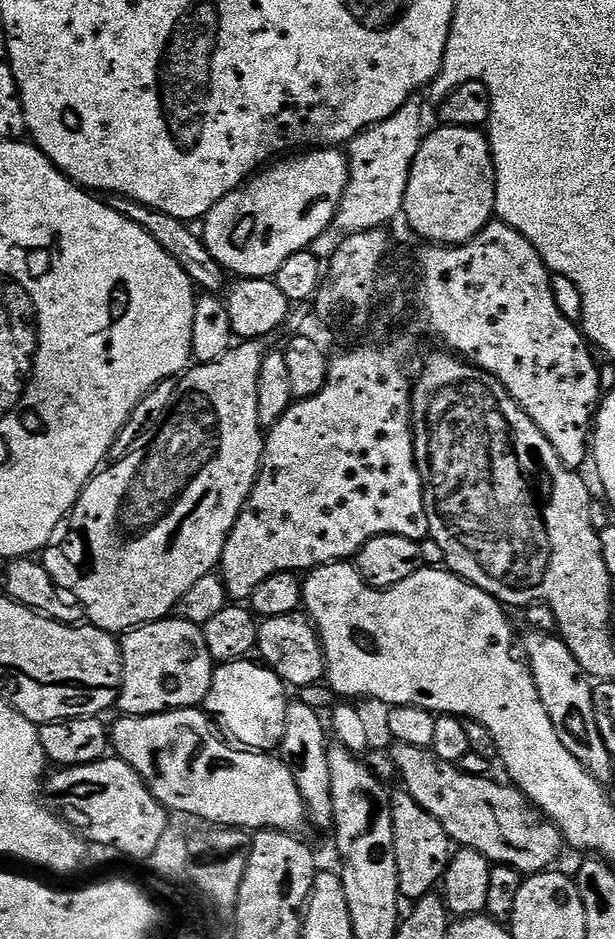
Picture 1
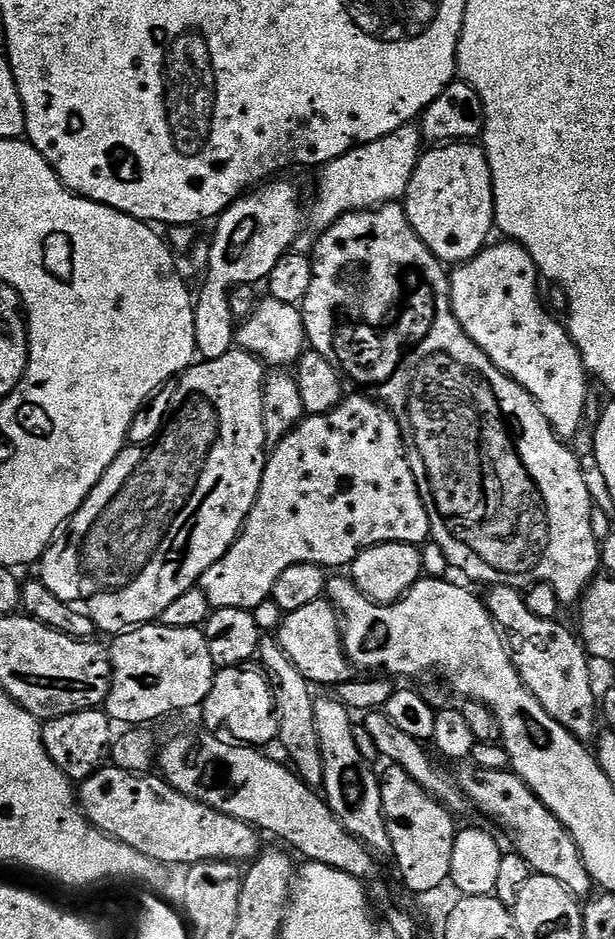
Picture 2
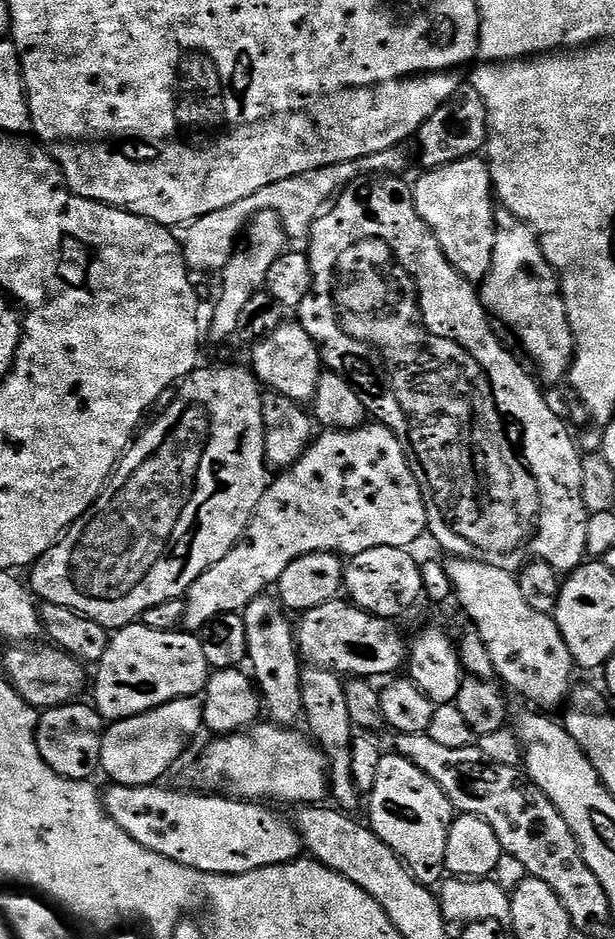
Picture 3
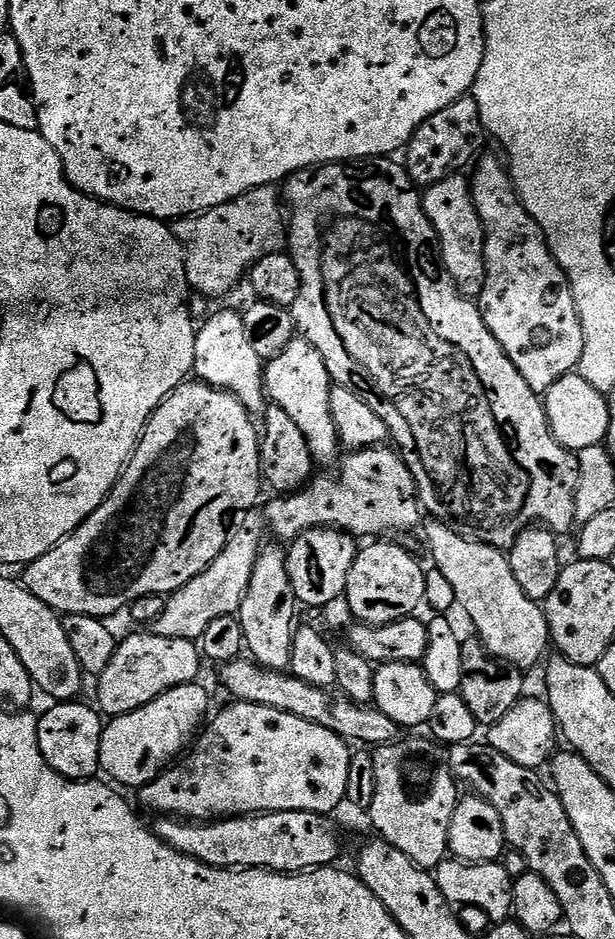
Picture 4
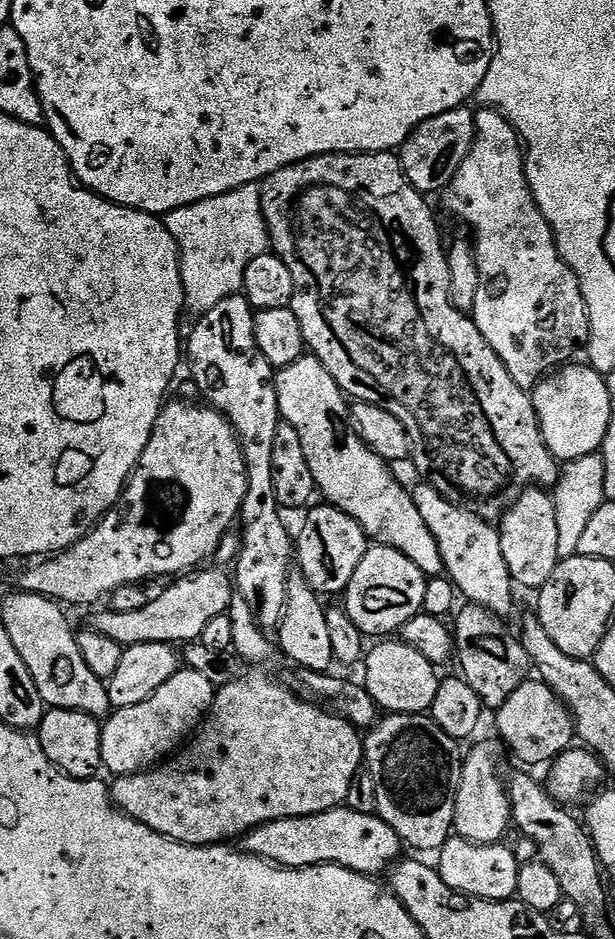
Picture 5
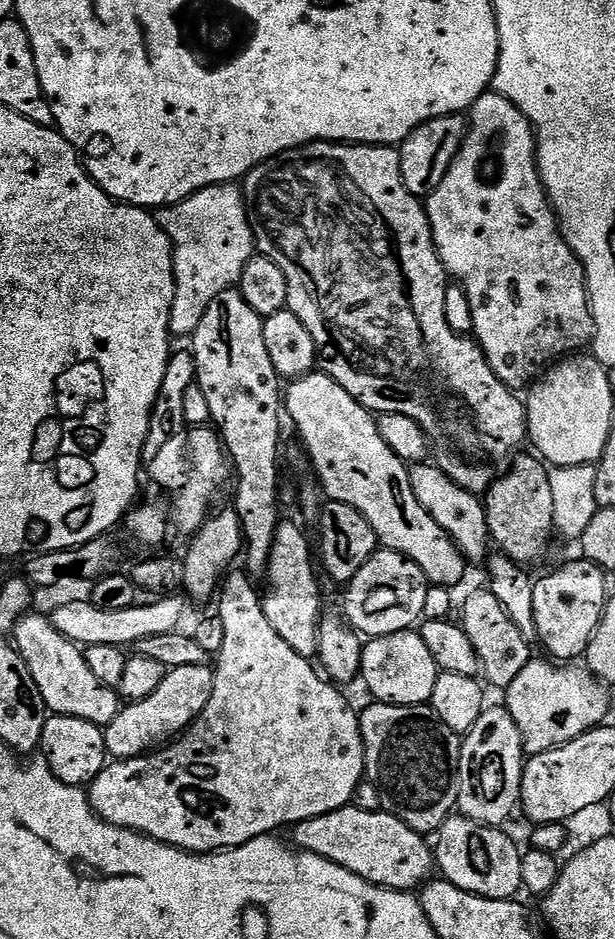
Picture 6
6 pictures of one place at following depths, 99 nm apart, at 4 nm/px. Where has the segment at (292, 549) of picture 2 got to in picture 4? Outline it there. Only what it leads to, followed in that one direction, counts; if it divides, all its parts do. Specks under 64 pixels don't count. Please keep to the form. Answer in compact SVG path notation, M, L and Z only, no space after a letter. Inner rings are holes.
M381 446L352 450L347 455L339 461L339 464L341 463L340 476L313 475L310 483L300 491L272 498L276 500L263 505L263 508L265 507L264 520L268 523L269 530L276 532L278 539L291 542L308 528L339 528L340 531L357 538L363 538L363 536L384 538L387 537L384 536L387 532L392 532L395 528L412 528L416 523L417 525L421 523L422 505L418 499L416 483L399 451L388 446ZM240 532L237 536L236 533L229 535L222 554L218 554L218 558L214 558L214 562L210 562L210 566L206 566L206 570L202 570L202 574L198 574L193 580L186 582L186 586L182 586L165 599L162 614L158 614L158 618L153 620L150 625L151 631L155 635L166 638L182 638L196 642L199 641L202 634L206 634L206 626L210 626L210 622L214 622L214 618L236 616L239 613L242 598L246 594L246 586L250 586L250 574L254 574L254 562L260 557L261 551L262 543L260 544L258 533Z

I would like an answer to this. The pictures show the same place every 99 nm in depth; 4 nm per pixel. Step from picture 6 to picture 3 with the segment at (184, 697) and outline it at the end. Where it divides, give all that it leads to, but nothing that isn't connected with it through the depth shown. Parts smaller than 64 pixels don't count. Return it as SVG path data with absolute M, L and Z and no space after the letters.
M197 696L174 699L134 718L115 721L105 729L101 771L110 778L109 781L131 788L159 783L196 734L201 732L203 725L203 699Z

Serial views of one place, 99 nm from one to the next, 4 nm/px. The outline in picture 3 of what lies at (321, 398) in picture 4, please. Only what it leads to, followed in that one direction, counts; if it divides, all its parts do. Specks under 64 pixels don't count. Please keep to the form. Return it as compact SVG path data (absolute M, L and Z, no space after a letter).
M283 322L272 333L253 343L250 350L251 371L265 389L286 394L286 398L291 400L311 401L322 371L322 361L315 342L310 338L310 334L306 334L299 322Z

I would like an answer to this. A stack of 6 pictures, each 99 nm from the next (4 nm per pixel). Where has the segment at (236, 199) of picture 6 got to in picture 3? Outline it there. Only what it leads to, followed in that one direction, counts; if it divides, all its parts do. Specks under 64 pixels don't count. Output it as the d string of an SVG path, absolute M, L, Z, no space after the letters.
M391 148L382 150L378 154L370 154L358 163L351 160L345 164L331 164L325 168L317 168L315 172L307 172L297 180L283 180L263 192L255 192L250 198L242 198L242 202L234 202L234 206L214 210L214 214L206 214L202 218L193 220L190 224L173 227L171 229L172 236L180 244L180 250L184 254L184 263L193 273L216 271L219 273L232 259L234 249L255 212L271 210L277 212L280 221L284 223L284 231L291 247L296 250L303 249L306 244L306 234L311 233L313 220L337 193L347 188L361 173L399 173L401 171L399 168L404 164L400 154L397 149Z

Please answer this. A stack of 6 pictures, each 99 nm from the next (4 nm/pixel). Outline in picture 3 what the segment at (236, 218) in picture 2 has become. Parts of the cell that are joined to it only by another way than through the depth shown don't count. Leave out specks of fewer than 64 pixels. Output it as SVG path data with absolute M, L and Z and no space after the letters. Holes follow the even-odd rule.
M265 210L255 212L248 221L242 233L242 247L228 261L223 269L224 281L220 284L220 301L212 312L212 336L216 340L224 340L228 335L237 331L239 312L243 308L244 301L257 290L264 288L266 274L270 266L286 248L286 233L284 223L280 221L277 212ZM244 244L244 249L243 248ZM241 251L241 252L240 252Z

